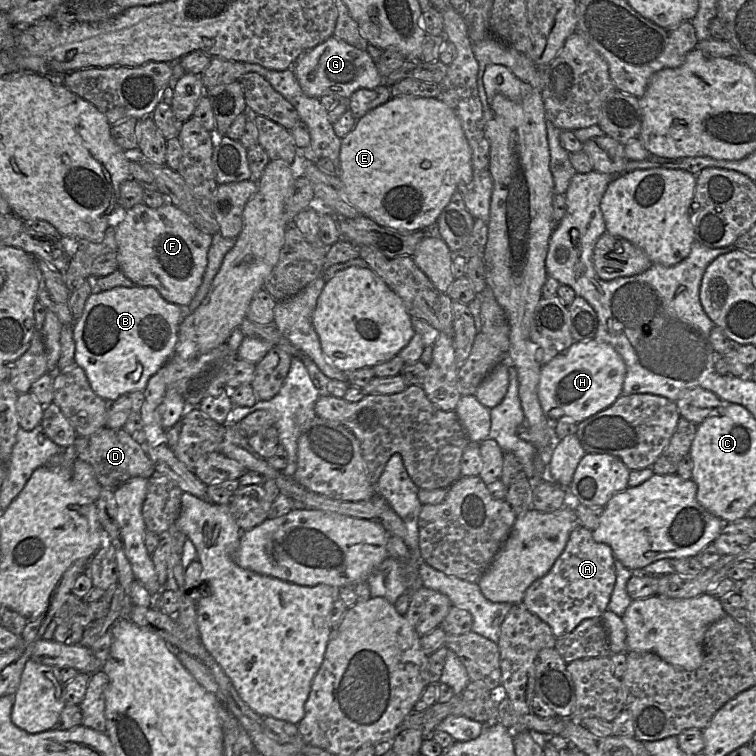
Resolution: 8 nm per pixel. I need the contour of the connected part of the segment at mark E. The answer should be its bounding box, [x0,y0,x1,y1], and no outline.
[339,97,472,232]

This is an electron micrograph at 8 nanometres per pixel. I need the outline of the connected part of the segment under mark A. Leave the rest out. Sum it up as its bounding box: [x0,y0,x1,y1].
[522,526,616,639]

